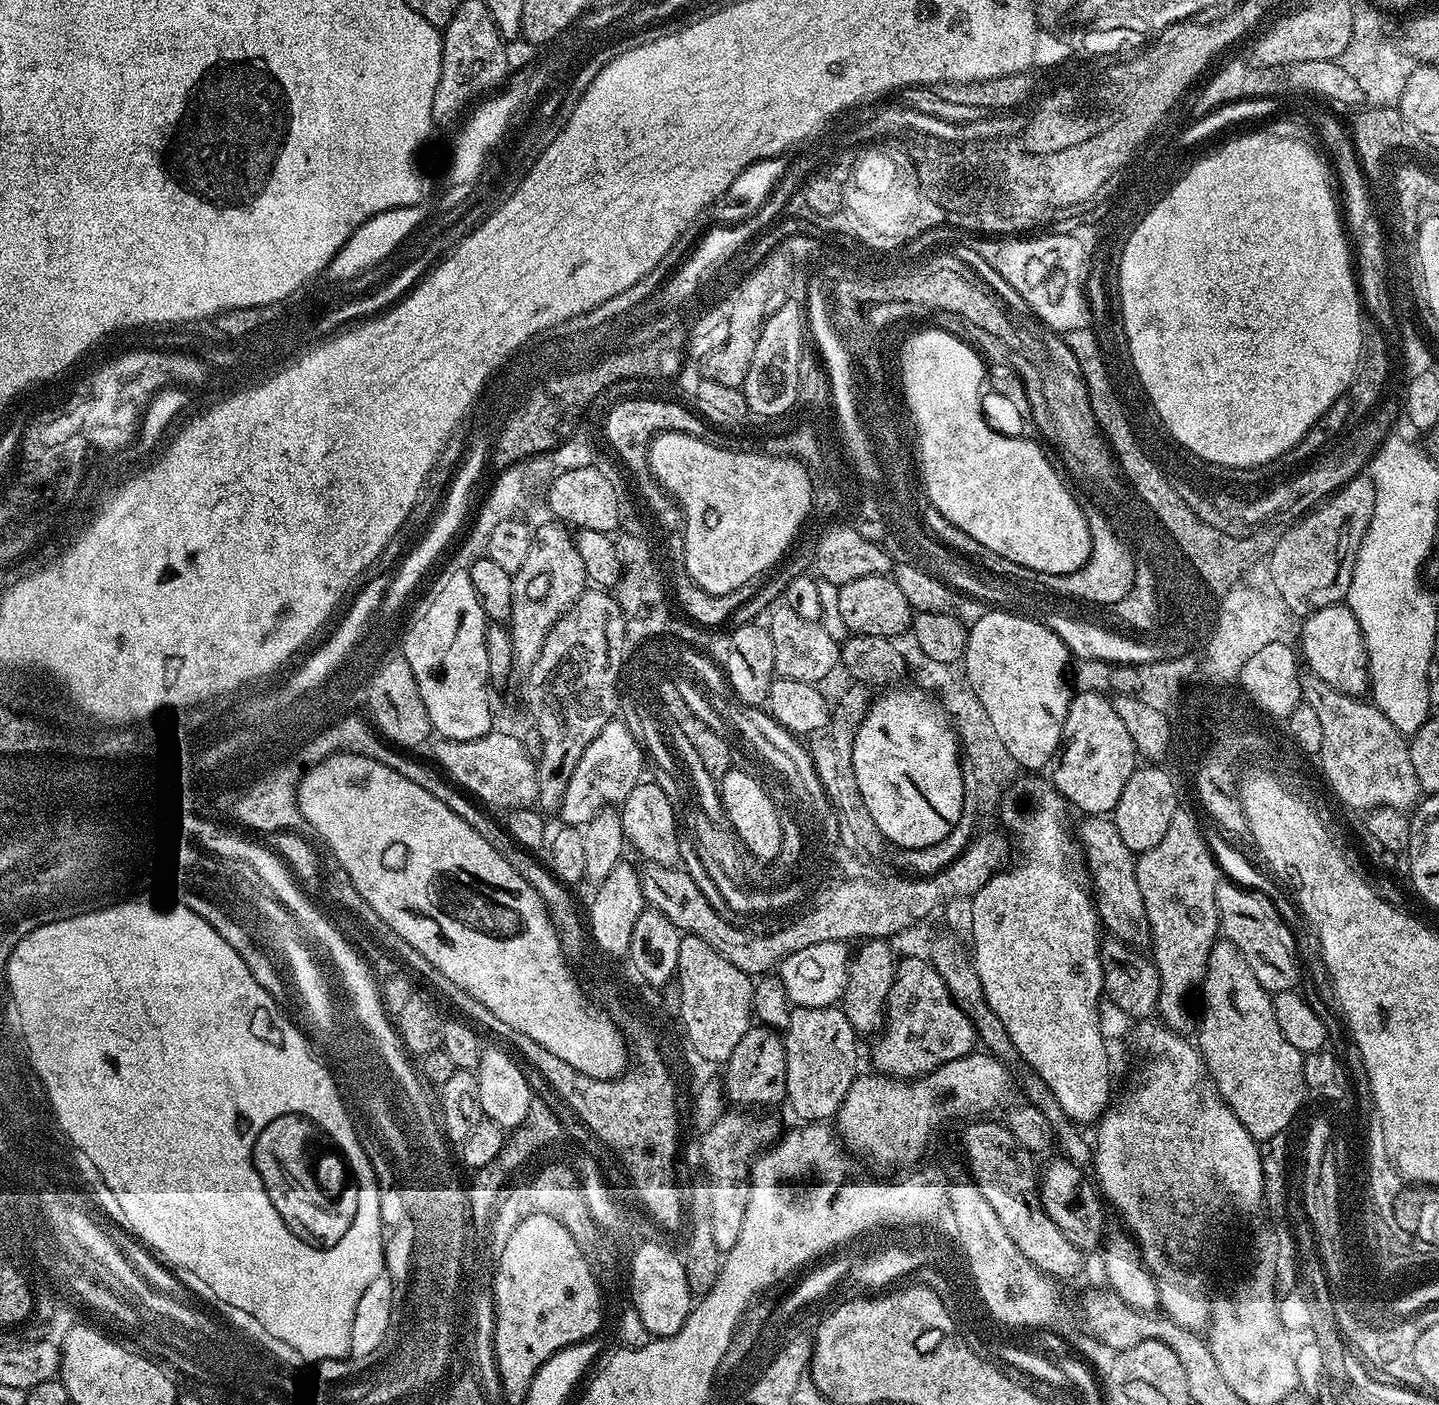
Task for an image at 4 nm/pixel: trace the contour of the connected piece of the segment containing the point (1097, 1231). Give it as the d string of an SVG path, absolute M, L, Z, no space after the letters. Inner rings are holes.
M1060 1158L1060 1160L1054 1161L1045 1172L1043 1169L1038 1191L1046 1214L1050 1214L1050 1218L1056 1223L1058 1230L1062 1230L1062 1234L1066 1234L1066 1238L1070 1238L1070 1242L1074 1242L1074 1246L1078 1246L1082 1250L1096 1247L1099 1249L1106 1236L1106 1231L1104 1232L1105 1205L1094 1187L1093 1181L1091 1179L1088 1181L1086 1177L1088 1177L1086 1172L1072 1164L1069 1159Z

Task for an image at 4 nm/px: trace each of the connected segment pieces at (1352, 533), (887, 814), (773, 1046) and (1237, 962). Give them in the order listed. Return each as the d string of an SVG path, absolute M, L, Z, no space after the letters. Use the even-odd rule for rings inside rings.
M1357 474L1347 484L1328 496L1323 503L1313 507L1311 509L1313 512L1309 516L1302 517L1280 541L1271 545L1270 571L1274 578L1274 585L1277 586L1291 615L1307 618L1310 613L1322 610L1326 606L1347 601L1354 574L1354 562L1370 518L1374 514L1375 501L1376 487L1372 484L1371 475Z
M896 686L885 696L880 696L871 701L868 709L868 715L865 716L859 727L856 728L856 737L852 739L853 750L853 770L858 782L858 788L861 790L862 800L865 803L866 810L870 810L870 815L874 818L877 828L883 839L890 845L897 844L900 850L910 848L928 847L931 844L941 844L944 839L955 828L958 818L962 814L962 806L964 805L964 774L965 769L962 767L962 748L958 743L957 730L950 723L949 717L945 715L939 707L937 709L930 701L927 700L923 691L911 692L908 688L900 688L904 686Z
M753 1026L742 1034L734 1054L723 1069L722 1083L727 1099L744 1110L772 1110L775 1104L785 1103L786 1090L786 1050L783 1035L777 1029Z
M1227 938L1217 939L1210 950L1202 996L1203 992L1204 1017L1198 1020L1198 1047L1220 1096L1255 1141L1267 1142L1279 1132L1288 1132L1288 1118L1293 1113L1301 1114L1306 1096L1288 1096L1298 1102L1280 1102L1278 1106L1278 1088L1305 1086L1305 1053L1290 1046L1286 1034L1282 1034L1278 1027L1272 1005L1273 993L1265 990L1262 982L1254 978L1250 962L1242 958L1242 950Z

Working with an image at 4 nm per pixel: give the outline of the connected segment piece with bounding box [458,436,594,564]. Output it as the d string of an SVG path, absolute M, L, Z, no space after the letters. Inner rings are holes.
M578 436L570 444L557 446L553 451L529 456L507 469L501 471L491 488L470 538L463 544L458 556L468 564L478 560L487 553L487 543L491 530L498 521L521 520L534 524L543 523L551 517L548 508L548 488L552 484L552 478L562 475L570 470L580 469L580 464L586 464L594 460L594 452L586 438Z

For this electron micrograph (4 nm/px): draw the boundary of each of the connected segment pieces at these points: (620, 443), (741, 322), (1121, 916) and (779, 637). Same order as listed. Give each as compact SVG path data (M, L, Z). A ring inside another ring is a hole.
M631 398L627 403L623 403L613 412L608 422L608 436L611 436L611 451L617 458L628 467L628 472L632 475L632 480L640 484L644 492L654 488L652 472L648 469L648 453L642 447L651 441L657 432L681 432L687 436L697 436L698 439L713 444L719 448L728 447L728 434L725 434L719 427L713 426L697 414L691 407L683 408L680 404L675 404L672 400L640 400L641 398Z
M773 255L757 265L735 288L721 295L716 300L717 304L697 324L695 321L691 325L686 356L689 361L692 359L693 366L700 371L699 375L703 379L722 382L722 386L730 386L731 388L740 388L743 385L746 374L750 370L750 362L754 358L754 350L758 346L760 328L764 325L770 312L768 303L771 302L772 295L788 280L788 264L778 255Z
M1085 815L1083 817L1084 821L1080 824L1080 836L1078 832L1078 844L1079 847L1082 849L1082 856L1084 852L1084 860L1088 863L1088 872L1092 875L1092 884L1090 883L1091 891L1094 893L1094 899L1096 902L1096 913L1100 916L1101 925L1105 929L1108 928L1113 937L1115 939L1120 940L1123 944L1127 944L1129 948L1133 950L1144 950L1151 945L1152 942L1152 931L1150 930L1150 926L1148 925L1148 915L1146 914L1146 906L1142 902L1142 890L1138 890L1138 874L1136 873L1136 856L1130 850L1130 846L1126 846L1126 842L1122 842L1122 837L1118 835L1118 826L1114 826L1114 822L1107 816L1090 816Z
M780 606L780 609L766 620L766 627L770 642L774 642L774 666L779 679L820 686L832 671L841 667L841 645L826 634L820 620L802 618L787 606Z

